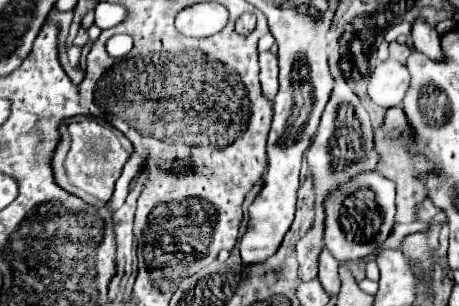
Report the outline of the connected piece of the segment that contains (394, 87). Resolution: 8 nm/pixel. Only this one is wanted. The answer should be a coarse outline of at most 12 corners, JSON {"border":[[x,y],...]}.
{"border":[[388,59],[374,69],[368,95],[376,105],[400,105],[408,69]]}

